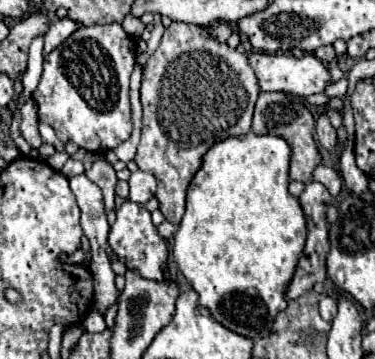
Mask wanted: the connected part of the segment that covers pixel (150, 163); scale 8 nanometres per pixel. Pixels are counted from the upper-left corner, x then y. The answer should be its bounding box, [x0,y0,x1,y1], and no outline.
[135,22,259,226]

